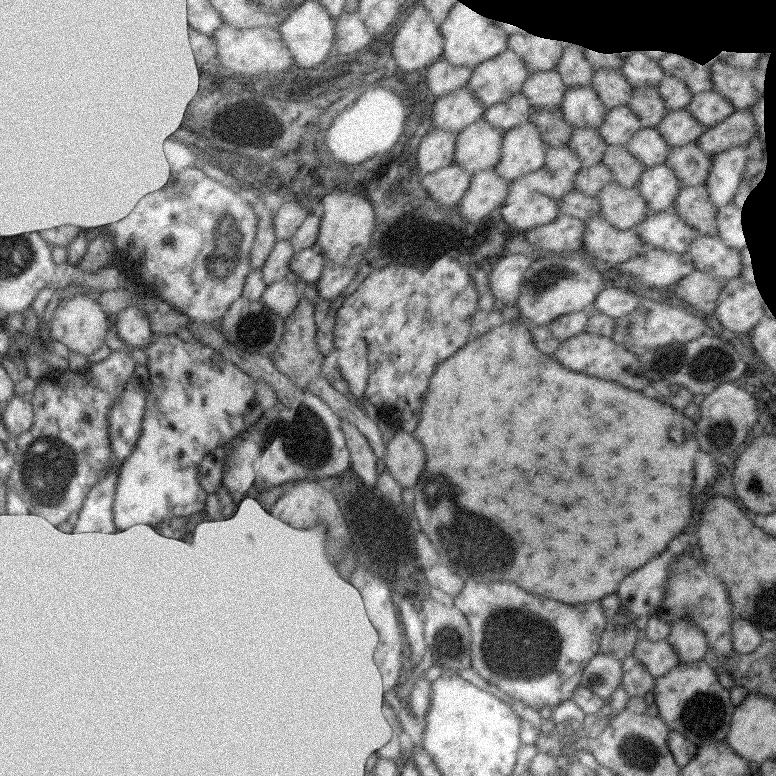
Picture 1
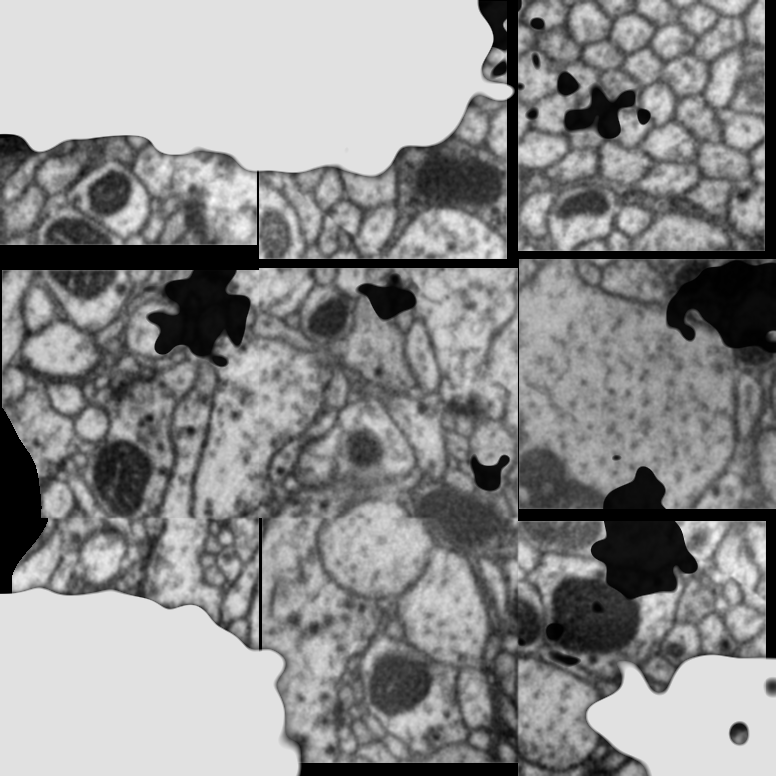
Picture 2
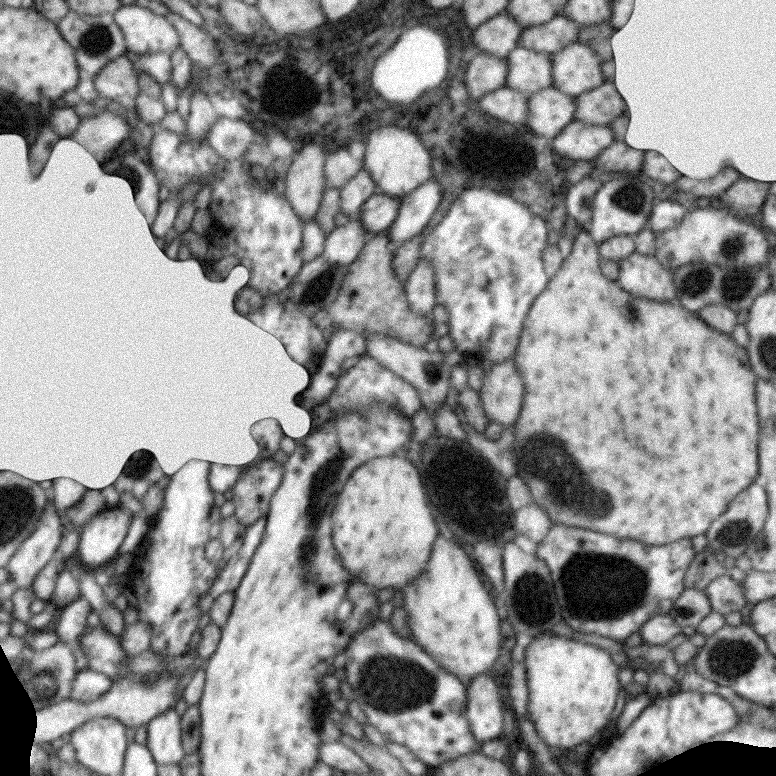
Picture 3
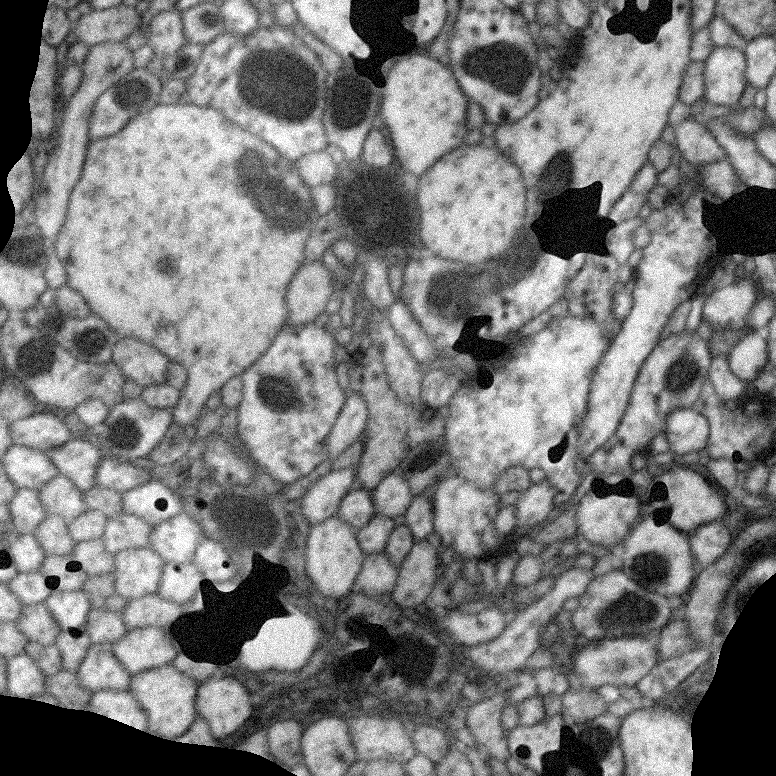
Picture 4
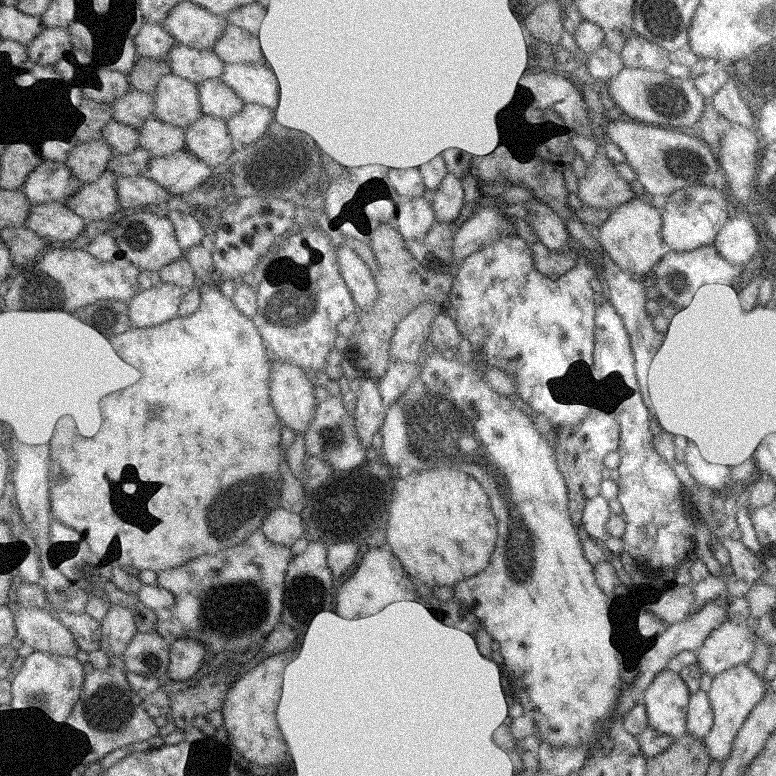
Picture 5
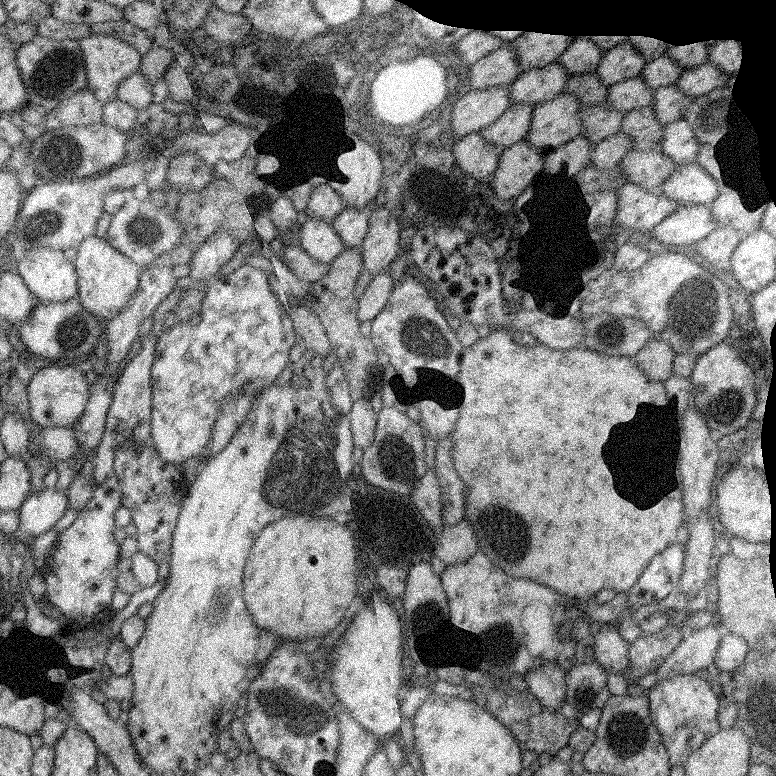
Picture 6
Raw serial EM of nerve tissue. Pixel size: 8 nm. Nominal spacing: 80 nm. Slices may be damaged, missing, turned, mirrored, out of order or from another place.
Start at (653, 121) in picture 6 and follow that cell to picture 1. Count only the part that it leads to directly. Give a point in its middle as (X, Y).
(625, 169)

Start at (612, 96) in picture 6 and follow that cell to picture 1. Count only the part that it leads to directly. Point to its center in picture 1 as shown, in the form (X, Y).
(586, 144)

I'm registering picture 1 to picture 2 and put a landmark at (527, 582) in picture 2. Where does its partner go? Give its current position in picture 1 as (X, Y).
(452, 600)

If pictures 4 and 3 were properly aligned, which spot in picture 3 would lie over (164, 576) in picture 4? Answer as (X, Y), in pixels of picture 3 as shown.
(555, 71)

